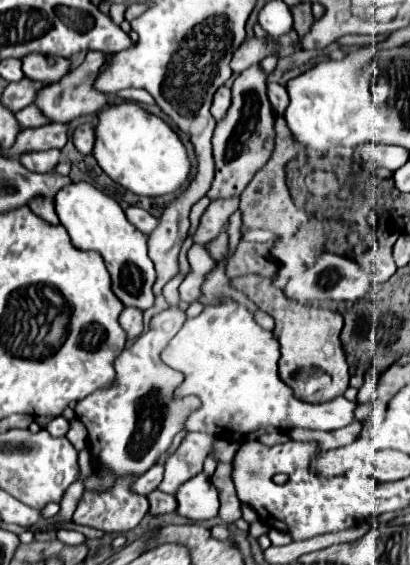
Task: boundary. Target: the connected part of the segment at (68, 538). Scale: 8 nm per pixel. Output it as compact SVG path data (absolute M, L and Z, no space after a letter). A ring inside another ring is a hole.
M60 529L58 531L58 539L64 543L64 545L82 545L86 541L86 537L78 531L70 531L70 529Z

